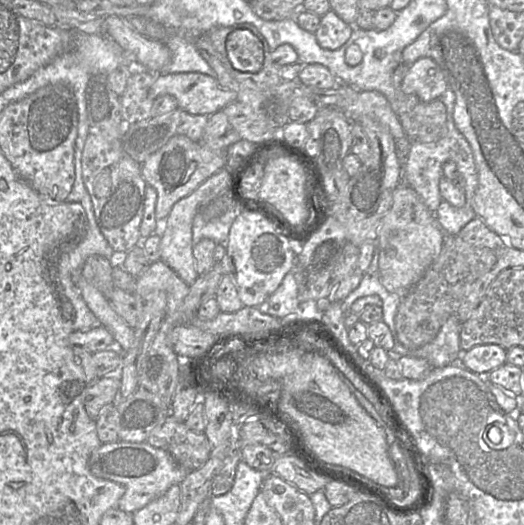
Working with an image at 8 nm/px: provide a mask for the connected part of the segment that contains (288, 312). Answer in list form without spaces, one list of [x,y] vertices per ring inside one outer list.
[[[292,272],[286,274],[276,291],[257,308],[261,313],[274,317],[301,318],[301,303],[295,274]]]

